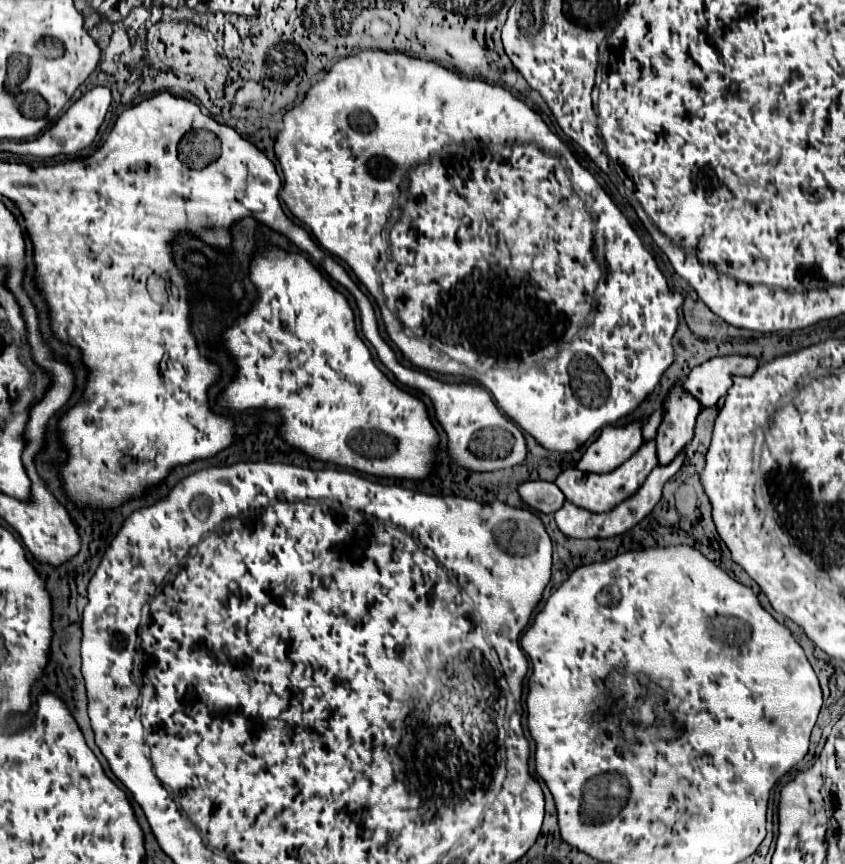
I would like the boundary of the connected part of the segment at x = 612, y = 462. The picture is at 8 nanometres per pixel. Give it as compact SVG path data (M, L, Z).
M643 419L631 421L627 425L607 425L601 435L587 447L577 469L585 473L605 473L613 471L625 463L643 443Z

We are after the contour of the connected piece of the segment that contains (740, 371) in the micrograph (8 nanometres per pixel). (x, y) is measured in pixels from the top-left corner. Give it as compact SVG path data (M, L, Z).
M713 357L691 369L691 375L685 379L685 387L703 407L713 407L721 397L727 395L727 389L733 385L733 377L751 375L757 367L759 361L755 357Z

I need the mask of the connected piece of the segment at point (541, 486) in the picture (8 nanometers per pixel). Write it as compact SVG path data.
M549 481L523 483L519 485L519 495L529 507L541 513L555 513L565 501L563 491L559 491L559 487Z

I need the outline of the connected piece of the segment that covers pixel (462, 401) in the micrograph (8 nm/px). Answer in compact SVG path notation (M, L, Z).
M327 257L325 261L325 271L329 273L331 279L335 279L339 285L347 287L353 297L357 299L359 311L361 311L361 327L363 327L363 335L371 341L371 345L375 347L381 363L393 371L395 379L403 385L409 385L413 389L419 389L421 393L425 393L433 405L435 405L435 415L439 419L439 423L443 425L443 429L449 435L449 453L451 457L461 465L467 467L471 471L495 471L495 469L505 469L505 467L513 467L519 465L527 459L527 443L525 443L525 435L519 429L517 423L513 423L513 419L509 419L505 413L499 411L499 407L493 403L491 395L487 389L483 389L477 383L441 383L439 379L431 377L429 373L425 373L423 369L417 367L405 367L397 353L393 351L393 347L389 345L389 341L381 335L379 331L379 323L377 323L377 315L375 309L369 301L369 297L361 291L361 287L351 279L351 275L345 271L343 265L339 265L333 257Z

